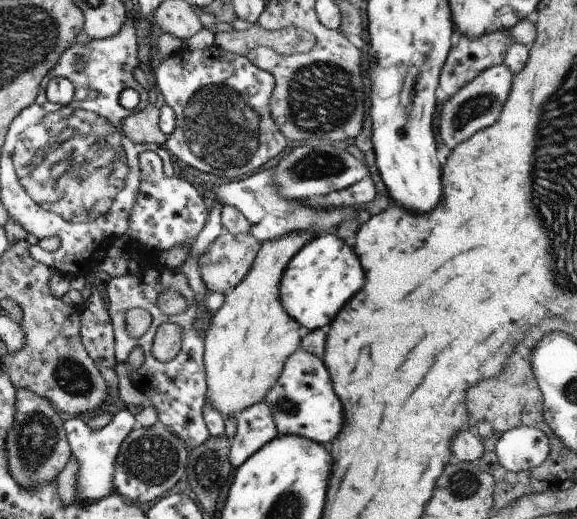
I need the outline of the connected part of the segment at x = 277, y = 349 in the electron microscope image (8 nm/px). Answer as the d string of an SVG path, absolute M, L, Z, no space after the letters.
M290 232L282 238L261 243L260 250L258 250L248 274L244 276L244 280L241 280L238 286L231 290L230 294L225 294L227 300L220 306L220 310L216 311L209 328L206 330L204 340L208 342L207 402L216 406L216 410L225 419L234 417L235 414L246 410L253 404L262 403L268 390L278 382L278 378L284 370L284 362L298 348L314 354L318 358L324 358L328 326L318 328L318 330L310 330L306 336L300 336L300 324L284 310L280 300L282 275L292 257L308 242L310 236L312 236L310 232Z

